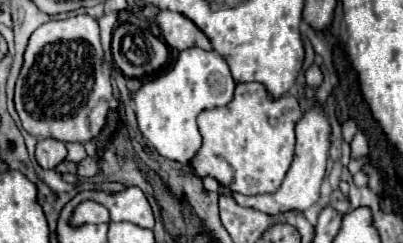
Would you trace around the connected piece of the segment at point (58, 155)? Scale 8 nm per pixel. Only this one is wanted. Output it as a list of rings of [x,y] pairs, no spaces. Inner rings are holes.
[[[40,139],[36,145],[36,161],[42,169],[54,169],[66,157],[66,147],[56,139]]]

